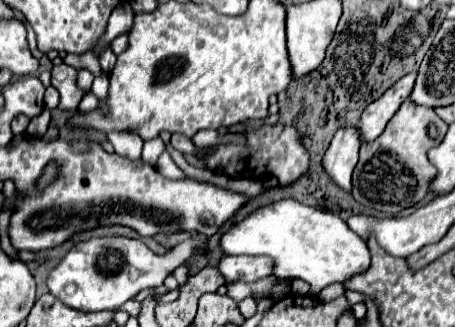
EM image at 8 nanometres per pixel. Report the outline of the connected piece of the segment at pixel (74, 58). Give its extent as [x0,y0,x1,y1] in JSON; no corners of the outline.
[63,51,103,76]

